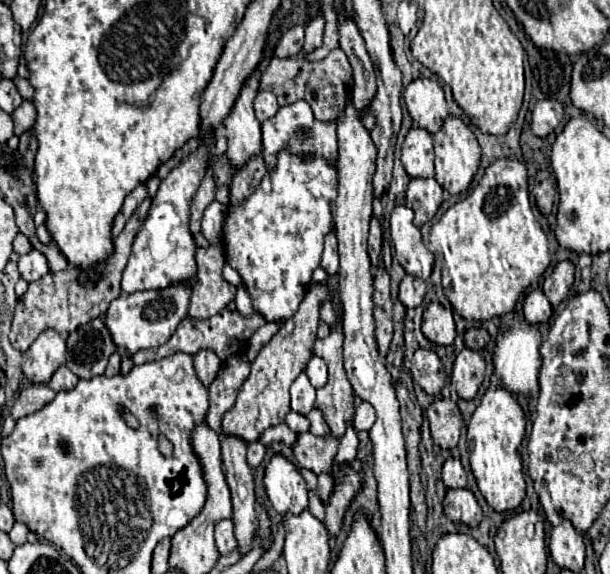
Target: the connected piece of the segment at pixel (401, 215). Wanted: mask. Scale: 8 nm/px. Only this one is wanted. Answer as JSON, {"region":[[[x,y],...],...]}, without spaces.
{"region":[[[405,205],[395,207],[391,213],[391,239],[401,267],[419,279],[429,279],[435,257],[423,245],[421,231],[413,225],[413,211]]]}

